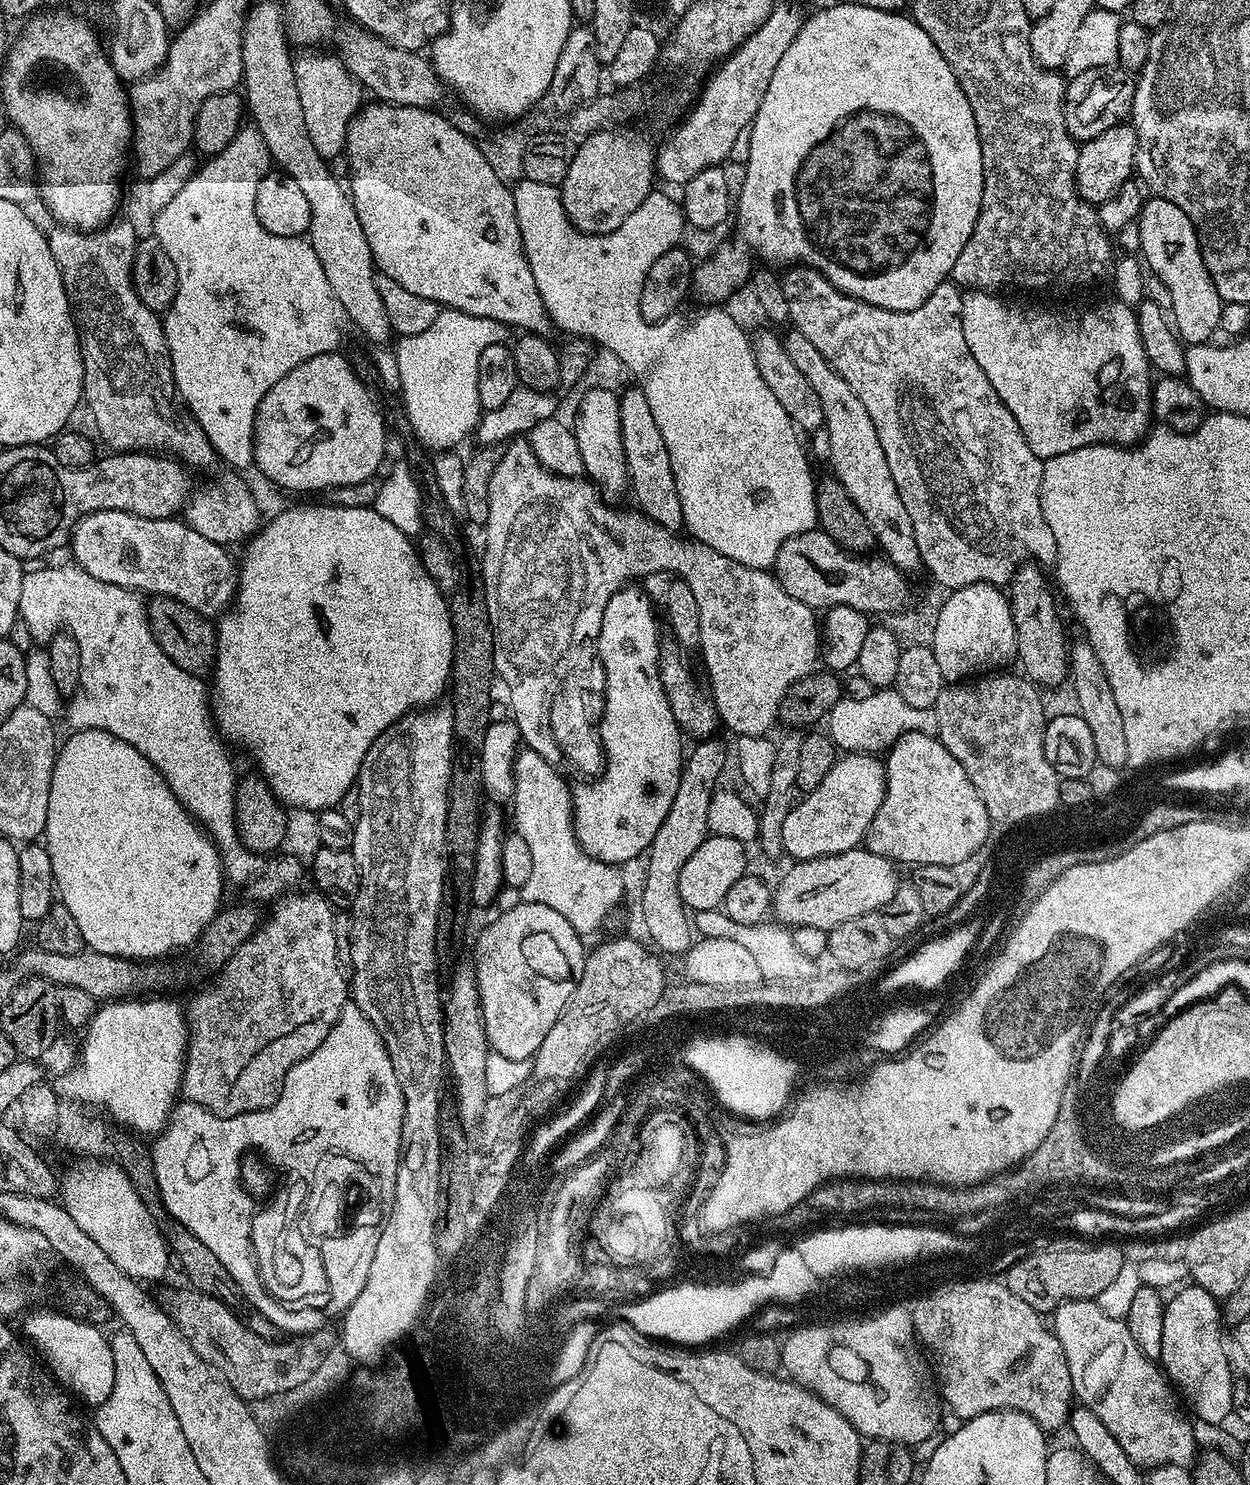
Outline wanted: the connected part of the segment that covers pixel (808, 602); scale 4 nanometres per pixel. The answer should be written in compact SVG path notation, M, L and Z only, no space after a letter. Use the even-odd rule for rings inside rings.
M822 530L803 532L794 538L786 538L776 555L774 575L782 590L790 594L790 598L798 598L798 602L813 610L848 606L865 614L895 614L901 609L907 609L910 604L909 577L900 572L891 561L880 554L872 554L867 558L853 554Z

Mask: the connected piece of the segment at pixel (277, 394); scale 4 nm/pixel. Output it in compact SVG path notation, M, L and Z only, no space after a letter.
M339 351L318 354L302 366L294 366L286 378L278 378L256 411L254 468L272 484L288 492L320 492L354 482L372 480L384 459L384 416L368 393L369 385L356 373L353 361Z

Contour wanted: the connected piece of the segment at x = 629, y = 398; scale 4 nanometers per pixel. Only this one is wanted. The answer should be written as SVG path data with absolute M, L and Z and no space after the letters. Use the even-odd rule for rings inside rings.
M640 386L621 391L619 398L622 446L626 454L630 496L632 492L633 498L636 499L635 507L650 517L655 524L670 530L673 534L679 533L684 528L682 502L678 498L678 486L674 482L670 454L666 451L666 442L654 422L650 402L646 402L646 394Z

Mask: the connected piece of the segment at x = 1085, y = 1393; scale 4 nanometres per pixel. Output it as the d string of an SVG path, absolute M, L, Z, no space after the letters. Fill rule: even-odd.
M1066 1300L1051 1313L1050 1327L1066 1354L1075 1399L1094 1410L1137 1466L1191 1465L1198 1455L1192 1424L1176 1409L1177 1393L1157 1361L1138 1350L1125 1321L1110 1318L1095 1300Z

